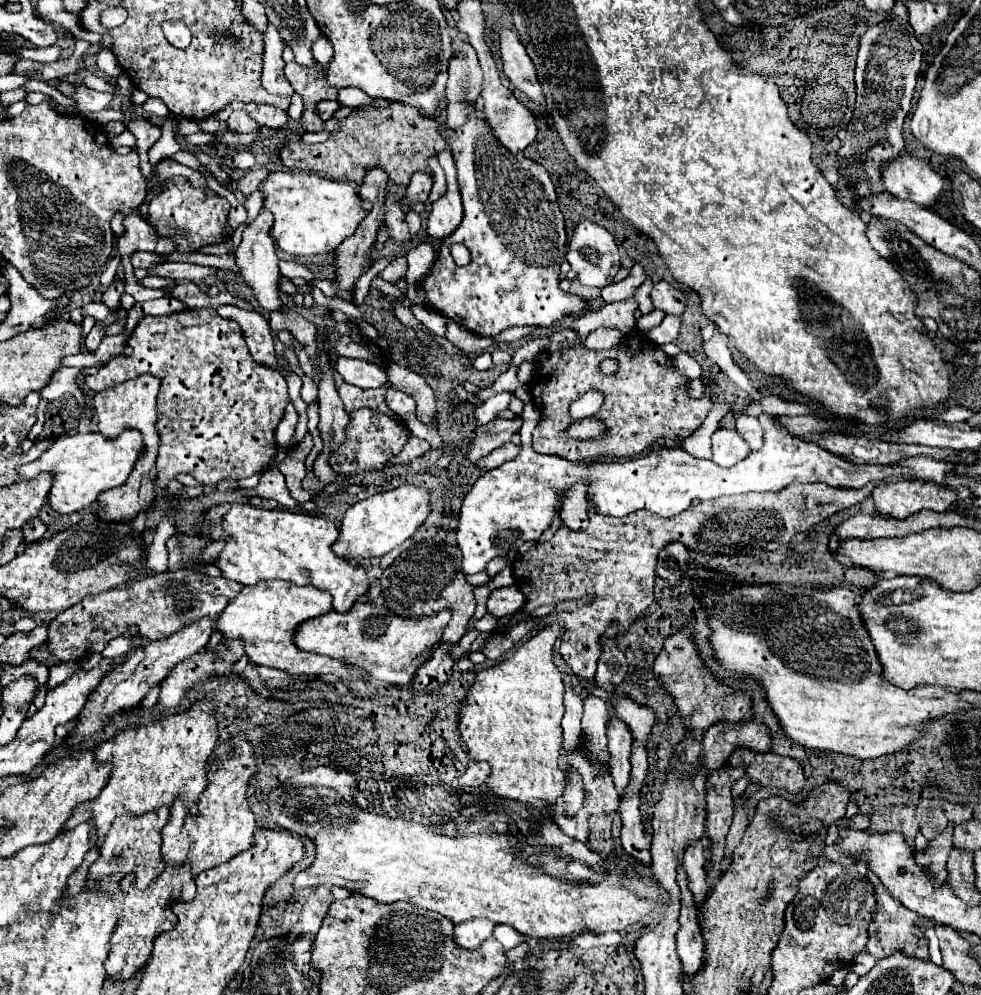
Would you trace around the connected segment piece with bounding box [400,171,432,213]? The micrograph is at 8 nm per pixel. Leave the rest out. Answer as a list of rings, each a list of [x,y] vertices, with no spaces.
[[[426,171],[414,173],[414,175],[412,175],[412,181],[410,181],[410,185],[406,187],[406,193],[404,193],[404,197],[402,197],[404,203],[400,203],[402,211],[404,211],[404,213],[410,213],[410,211],[414,211],[414,203],[418,203],[418,201],[426,203],[430,189],[432,189],[432,175],[426,173]]]

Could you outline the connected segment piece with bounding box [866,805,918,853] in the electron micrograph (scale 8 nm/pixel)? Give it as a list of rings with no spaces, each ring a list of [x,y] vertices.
[[[904,805],[904,807],[888,807],[882,811],[876,811],[870,817],[870,827],[866,829],[868,833],[882,833],[882,831],[900,831],[902,835],[906,835],[906,843],[910,845],[912,853],[916,853],[914,849],[914,837],[918,833],[918,823],[914,817],[914,807],[912,805]]]

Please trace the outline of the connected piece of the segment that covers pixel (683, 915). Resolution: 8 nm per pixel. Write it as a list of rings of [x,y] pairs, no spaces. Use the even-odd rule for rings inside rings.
[[[680,867],[678,871],[678,885],[682,891],[682,911],[680,911],[680,931],[676,935],[678,939],[678,957],[682,961],[684,975],[696,975],[700,967],[704,967],[704,937],[700,935],[698,921],[696,921],[696,909],[692,905],[690,889],[686,887],[686,873]]]

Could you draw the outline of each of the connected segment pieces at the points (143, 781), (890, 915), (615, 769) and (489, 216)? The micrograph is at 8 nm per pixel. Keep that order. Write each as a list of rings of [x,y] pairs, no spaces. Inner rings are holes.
[[[204,701],[204,703],[194,703],[192,709],[186,713],[168,715],[166,719],[160,719],[158,723],[140,725],[138,729],[126,729],[118,737],[102,743],[96,749],[96,763],[112,765],[108,783],[96,799],[82,803],[74,811],[74,815],[64,823],[60,833],[74,829],[84,819],[92,819],[96,823],[98,843],[88,851],[88,855],[84,857],[84,863],[68,877],[60,903],[84,891],[88,867],[100,857],[100,847],[116,817],[144,815],[148,811],[156,811],[158,807],[170,809],[178,795],[186,803],[188,811],[192,813],[196,811],[196,799],[206,787],[206,765],[212,757],[216,739],[218,739],[218,733],[216,733],[214,705]]]
[[[882,891],[882,893],[876,893],[876,903],[878,903],[878,909],[876,909],[876,915],[868,927],[868,935],[870,935],[870,941],[868,941],[868,947],[872,949],[870,953],[878,959],[886,957],[886,955],[892,955],[894,951],[904,951],[908,955],[914,955],[914,957],[920,957],[920,959],[928,959],[928,940],[923,933],[918,933],[914,929],[914,923],[918,919],[918,915],[914,911],[908,911],[900,901],[896,901],[890,893]]]
[[[614,719],[608,727],[608,749],[610,749],[610,775],[620,799],[624,799],[624,787],[628,787],[628,775],[632,771],[630,765],[632,733],[628,731],[628,725],[620,719]]]
[[[478,109],[472,111],[464,127],[456,131],[442,127],[440,133],[452,147],[452,155],[458,167],[464,219],[460,227],[448,235],[448,239],[444,239],[438,261],[420,281],[420,287],[424,287],[428,295],[428,307],[440,311],[444,317],[468,327],[472,333],[482,337],[494,337],[512,325],[550,327],[564,315],[584,313],[584,301],[576,295],[564,293],[558,287],[560,265],[566,259],[566,229],[548,171],[540,163],[530,163],[528,159],[518,161],[516,155],[510,155],[500,143],[496,143],[484,123],[482,111]],[[454,243],[464,243],[468,247],[472,255],[470,265],[458,267],[454,263],[450,253]]]

